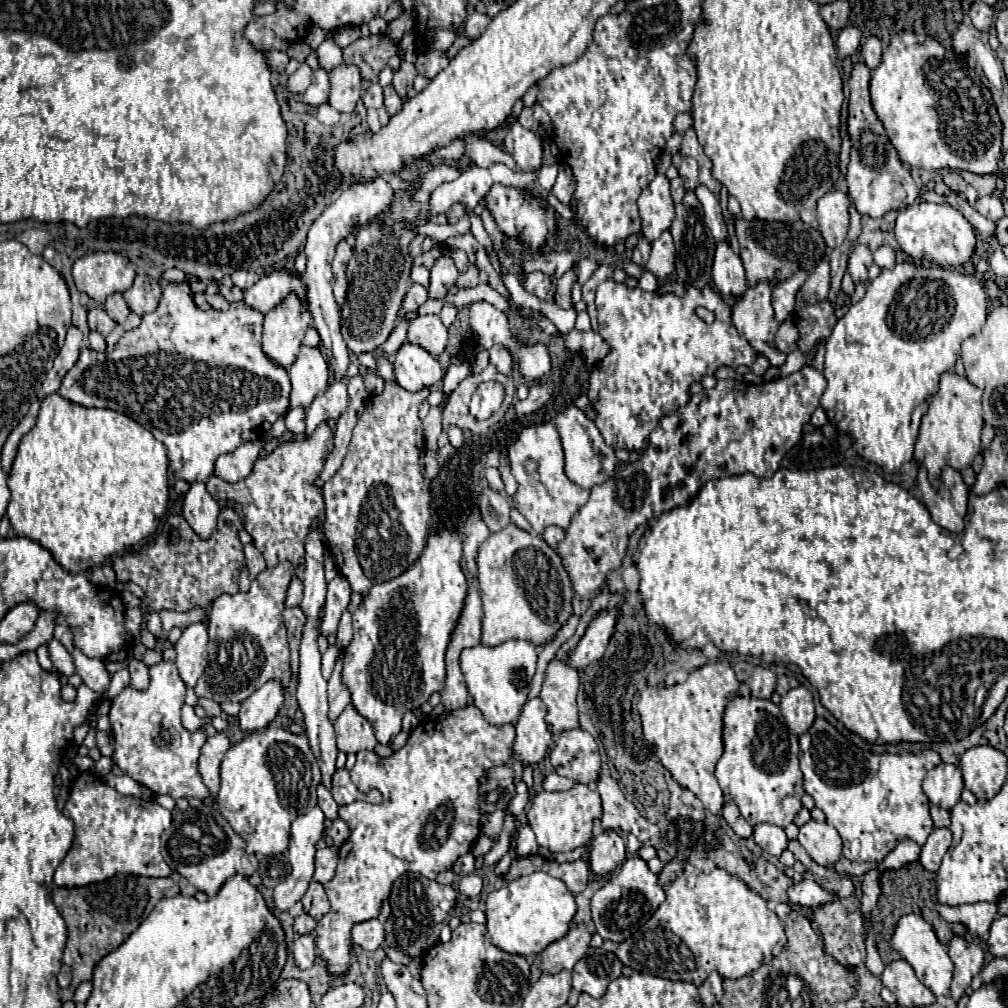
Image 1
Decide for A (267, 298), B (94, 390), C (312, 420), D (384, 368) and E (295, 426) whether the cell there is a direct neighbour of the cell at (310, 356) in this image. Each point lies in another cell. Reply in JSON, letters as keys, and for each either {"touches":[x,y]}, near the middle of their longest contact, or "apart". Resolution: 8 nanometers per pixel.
{"A":"apart","B":{"touches":[290,390]},"C":{"touches":[319,393]},"D":"apart","E":{"touches":[298,406]}}

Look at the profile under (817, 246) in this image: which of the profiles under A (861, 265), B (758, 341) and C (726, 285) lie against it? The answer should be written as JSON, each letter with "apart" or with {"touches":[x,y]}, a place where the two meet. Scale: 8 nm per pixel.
{"A":"apart","B":{"touches":[759,281]},"C":{"touches":[744,270]}}

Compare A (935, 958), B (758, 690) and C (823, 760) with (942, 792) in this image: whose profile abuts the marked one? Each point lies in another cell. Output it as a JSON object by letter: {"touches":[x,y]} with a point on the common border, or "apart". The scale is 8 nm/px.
{"A":"apart","B":"apart","C":{"touches":[922,783]}}

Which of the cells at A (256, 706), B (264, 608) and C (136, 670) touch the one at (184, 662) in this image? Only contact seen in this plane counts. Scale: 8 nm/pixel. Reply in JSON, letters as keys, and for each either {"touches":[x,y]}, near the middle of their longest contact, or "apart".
{"A":"apart","B":{"touches":[207,653]},"C":"apart"}

